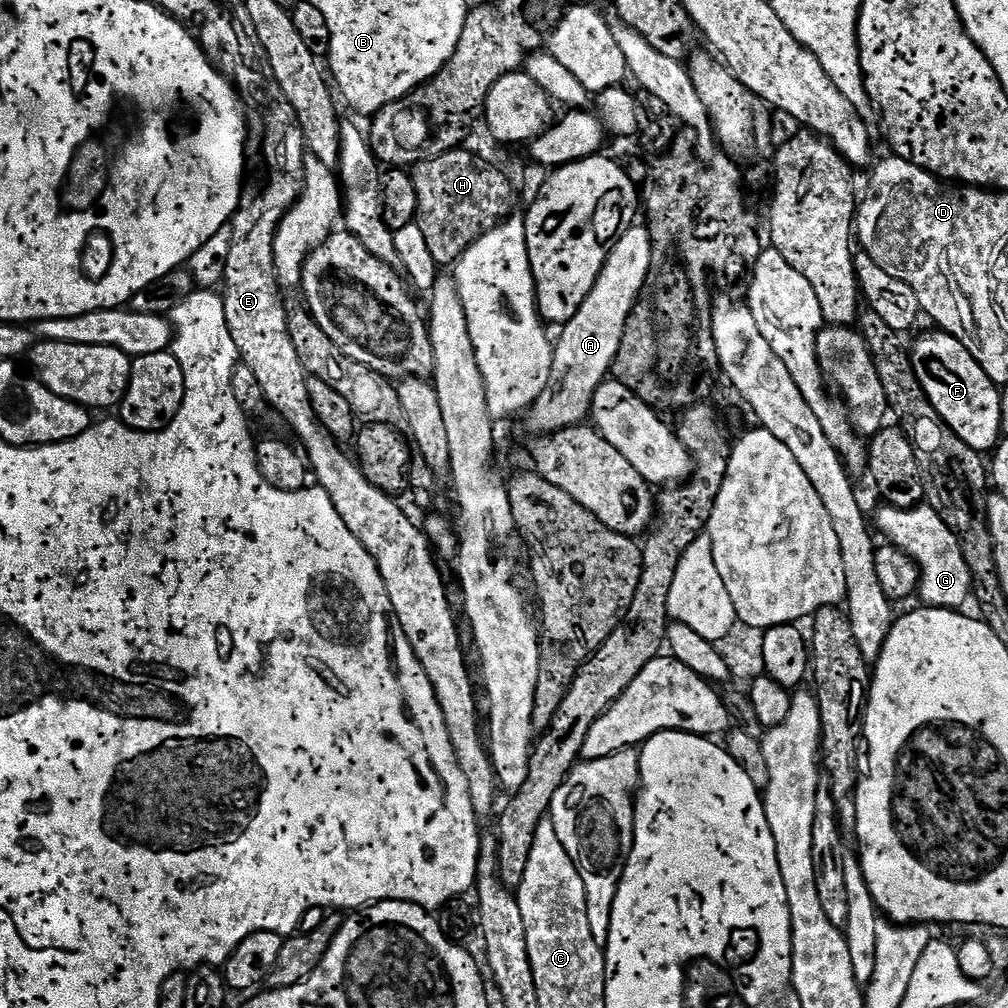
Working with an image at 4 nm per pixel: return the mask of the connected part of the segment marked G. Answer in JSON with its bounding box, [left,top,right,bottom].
[874,506,974,610]

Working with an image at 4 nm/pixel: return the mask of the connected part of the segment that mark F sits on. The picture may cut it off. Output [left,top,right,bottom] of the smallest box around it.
[912,330,1002,454]

